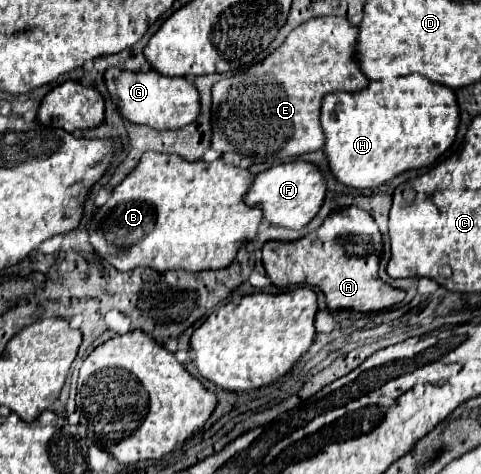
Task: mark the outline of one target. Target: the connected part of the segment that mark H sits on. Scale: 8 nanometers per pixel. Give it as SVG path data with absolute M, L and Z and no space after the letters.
M407 74L391 80L373 80L367 84L367 88L357 92L327 94L321 104L321 126L325 134L323 152L327 156L331 174L345 186L365 190L377 188L405 170L431 166L441 154L445 154L457 134L459 108L451 88L417 74Z

